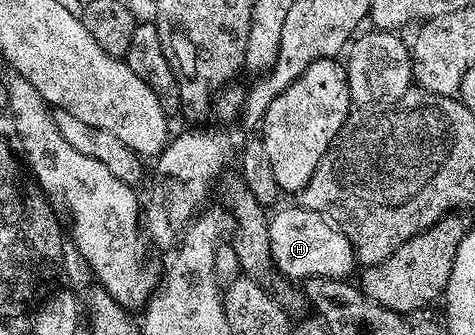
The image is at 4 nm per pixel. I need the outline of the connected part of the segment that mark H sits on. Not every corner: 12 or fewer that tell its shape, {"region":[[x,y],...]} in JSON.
{"region":[[292,204],[270,215],[274,269],[287,280],[357,266],[340,227]]}

